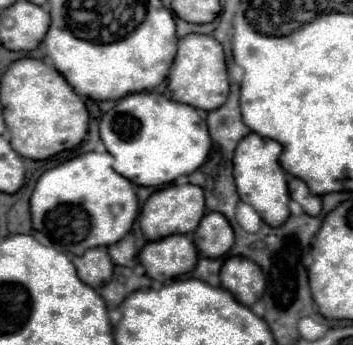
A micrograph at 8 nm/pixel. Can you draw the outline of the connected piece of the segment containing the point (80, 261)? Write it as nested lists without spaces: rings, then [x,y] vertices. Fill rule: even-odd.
[[[90,248],[88,252],[84,252],[84,256],[72,256],[72,262],[78,270],[80,280],[84,280],[92,288],[106,284],[114,272],[114,264],[106,248]]]

